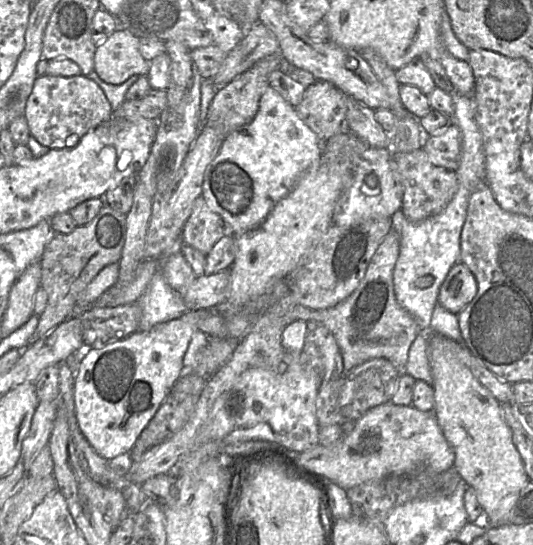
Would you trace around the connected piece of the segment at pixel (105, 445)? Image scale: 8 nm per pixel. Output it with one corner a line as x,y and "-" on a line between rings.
181,319
160,323
150,330
138,329
124,339
94,347
83,357
74,382
75,412
79,428
97,454
111,461
130,455
142,431
165,402
184,373
184,356
197,329

